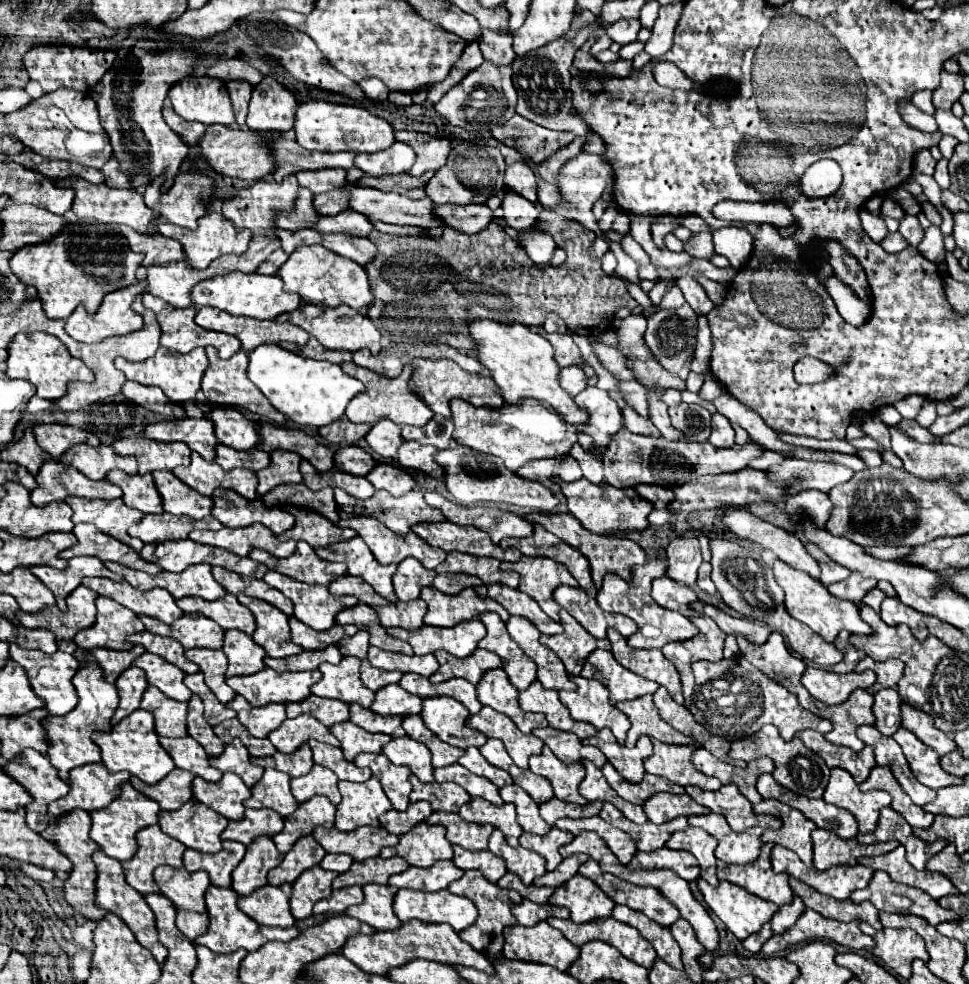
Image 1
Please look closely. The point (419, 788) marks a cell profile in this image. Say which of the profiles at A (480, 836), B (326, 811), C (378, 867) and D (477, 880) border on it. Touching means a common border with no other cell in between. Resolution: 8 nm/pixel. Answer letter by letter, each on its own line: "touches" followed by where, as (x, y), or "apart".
A: touches (446, 811)
B: apart
C: apart
D: apart

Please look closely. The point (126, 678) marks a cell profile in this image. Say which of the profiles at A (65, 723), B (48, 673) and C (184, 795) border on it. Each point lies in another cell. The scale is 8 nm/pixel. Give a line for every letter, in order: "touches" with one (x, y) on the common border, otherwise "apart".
A: touches (118, 704)
B: apart
C: apart

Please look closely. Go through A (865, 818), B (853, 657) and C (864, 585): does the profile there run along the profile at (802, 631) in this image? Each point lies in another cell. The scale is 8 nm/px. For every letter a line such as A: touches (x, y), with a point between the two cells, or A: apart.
A: apart
B: touches (840, 661)
C: apart

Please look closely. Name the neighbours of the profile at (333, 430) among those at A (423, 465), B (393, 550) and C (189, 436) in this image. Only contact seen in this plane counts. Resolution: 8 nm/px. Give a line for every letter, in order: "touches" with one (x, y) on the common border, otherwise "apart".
A: apart
B: apart
C: apart

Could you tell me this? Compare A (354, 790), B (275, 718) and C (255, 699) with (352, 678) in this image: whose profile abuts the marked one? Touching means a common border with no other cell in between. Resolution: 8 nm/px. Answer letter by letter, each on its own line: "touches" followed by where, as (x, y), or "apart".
A: apart
B: apart
C: touches (316, 681)

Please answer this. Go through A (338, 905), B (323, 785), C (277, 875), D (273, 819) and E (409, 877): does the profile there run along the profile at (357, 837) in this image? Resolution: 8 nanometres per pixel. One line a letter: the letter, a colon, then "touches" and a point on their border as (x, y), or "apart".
A: apart
B: apart
C: touches (319, 843)
D: apart
E: apart

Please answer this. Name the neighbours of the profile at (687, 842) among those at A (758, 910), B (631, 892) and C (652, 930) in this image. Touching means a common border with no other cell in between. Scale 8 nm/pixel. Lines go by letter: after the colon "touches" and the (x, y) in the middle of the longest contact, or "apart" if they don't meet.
A: touches (708, 883)
B: apart
C: apart

